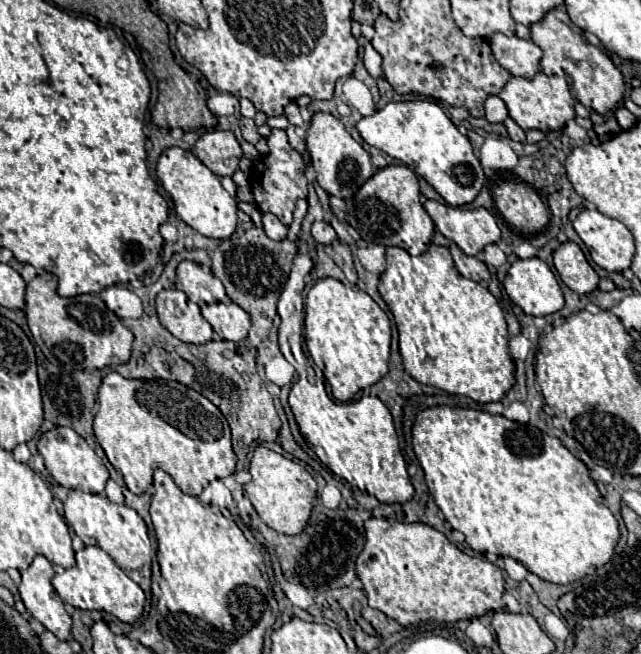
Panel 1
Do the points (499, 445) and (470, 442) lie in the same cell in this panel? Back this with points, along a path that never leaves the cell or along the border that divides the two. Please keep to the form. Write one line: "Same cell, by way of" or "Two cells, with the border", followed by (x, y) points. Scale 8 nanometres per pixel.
Same cell, by way of (476, 436)

